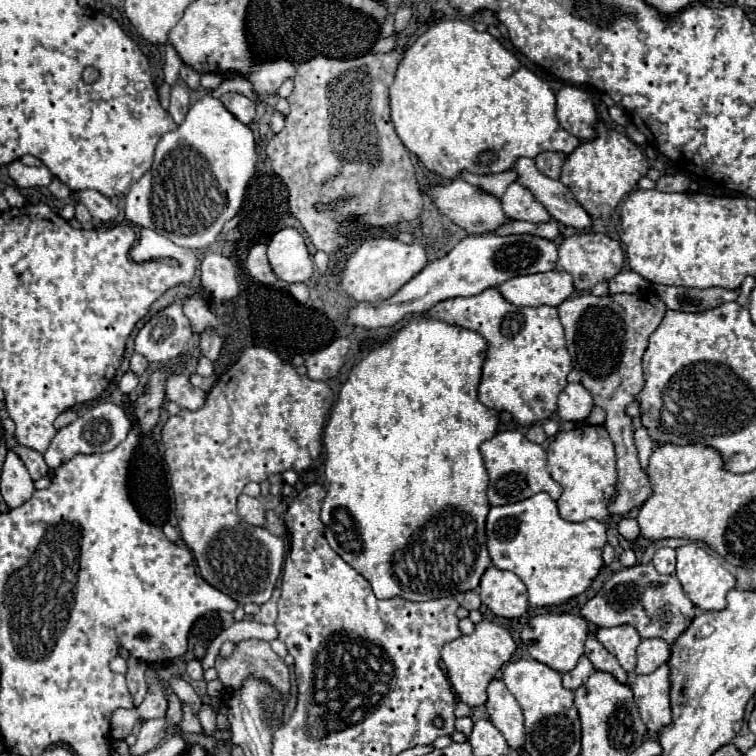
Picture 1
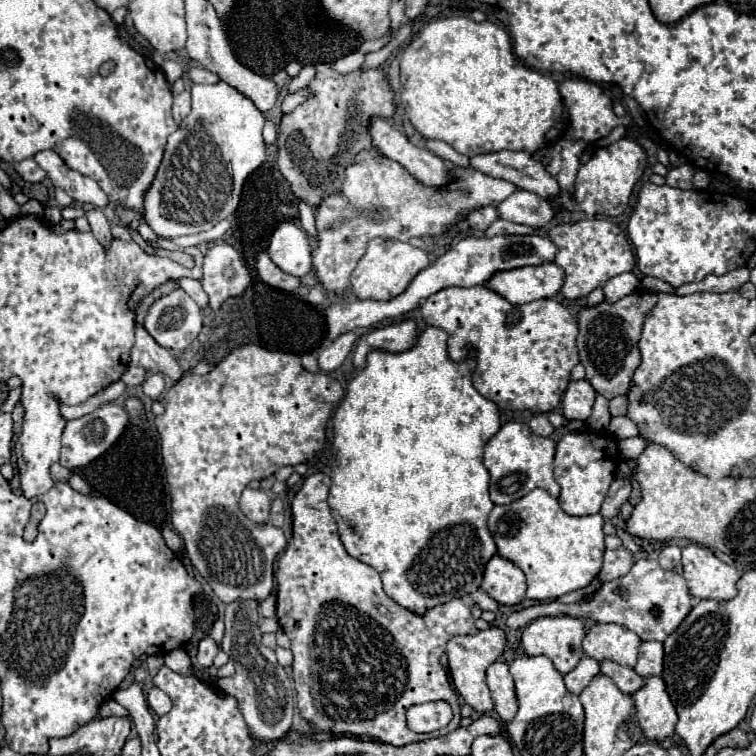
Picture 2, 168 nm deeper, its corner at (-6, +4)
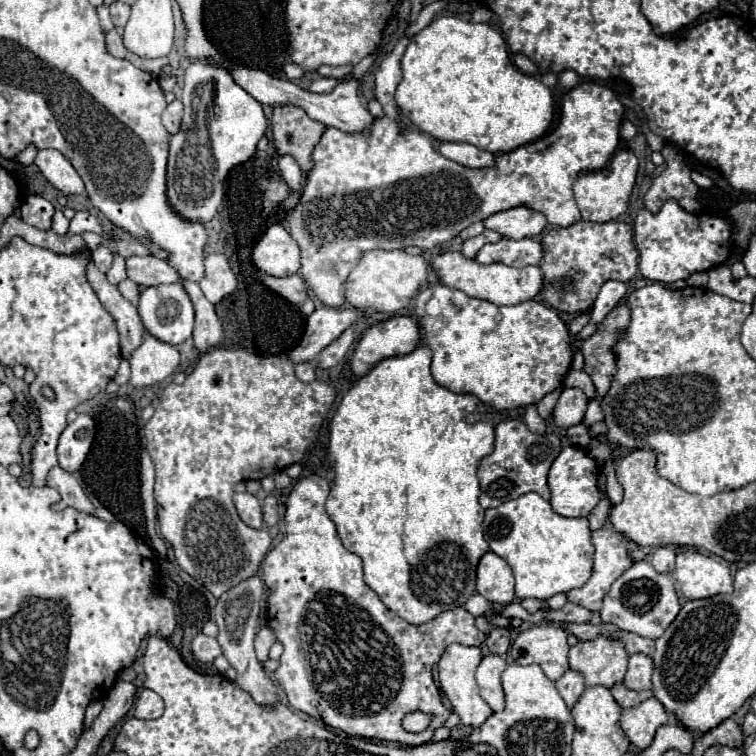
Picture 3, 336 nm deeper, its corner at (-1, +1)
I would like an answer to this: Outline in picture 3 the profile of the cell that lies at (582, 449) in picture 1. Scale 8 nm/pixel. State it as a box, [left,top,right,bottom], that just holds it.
[548,445,600,517]

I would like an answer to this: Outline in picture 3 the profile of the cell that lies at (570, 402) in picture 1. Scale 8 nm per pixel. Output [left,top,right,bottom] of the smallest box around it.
[552,389,588,429]

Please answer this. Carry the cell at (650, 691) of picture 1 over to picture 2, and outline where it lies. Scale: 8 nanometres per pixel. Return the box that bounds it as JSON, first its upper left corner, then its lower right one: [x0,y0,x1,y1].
[633,676,677,742]

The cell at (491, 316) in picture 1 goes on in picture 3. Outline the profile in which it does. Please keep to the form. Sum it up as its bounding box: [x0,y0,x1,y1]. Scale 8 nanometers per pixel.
[416,285,574,409]

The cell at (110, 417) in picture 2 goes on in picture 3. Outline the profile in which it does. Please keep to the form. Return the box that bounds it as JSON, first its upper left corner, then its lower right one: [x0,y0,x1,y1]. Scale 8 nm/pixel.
[58,415,96,471]

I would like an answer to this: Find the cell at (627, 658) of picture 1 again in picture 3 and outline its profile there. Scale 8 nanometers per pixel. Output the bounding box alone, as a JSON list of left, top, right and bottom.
[568,635,628,689]

